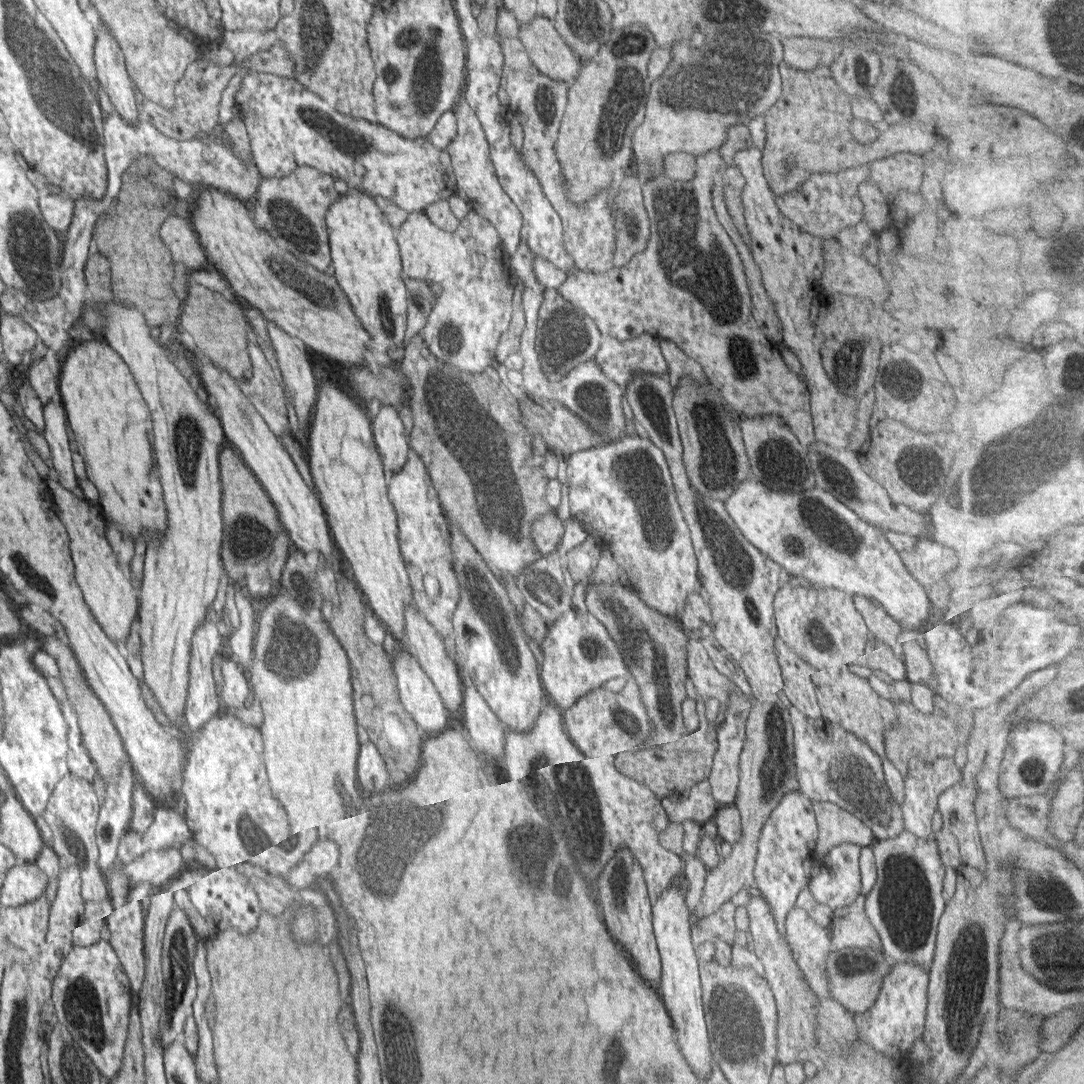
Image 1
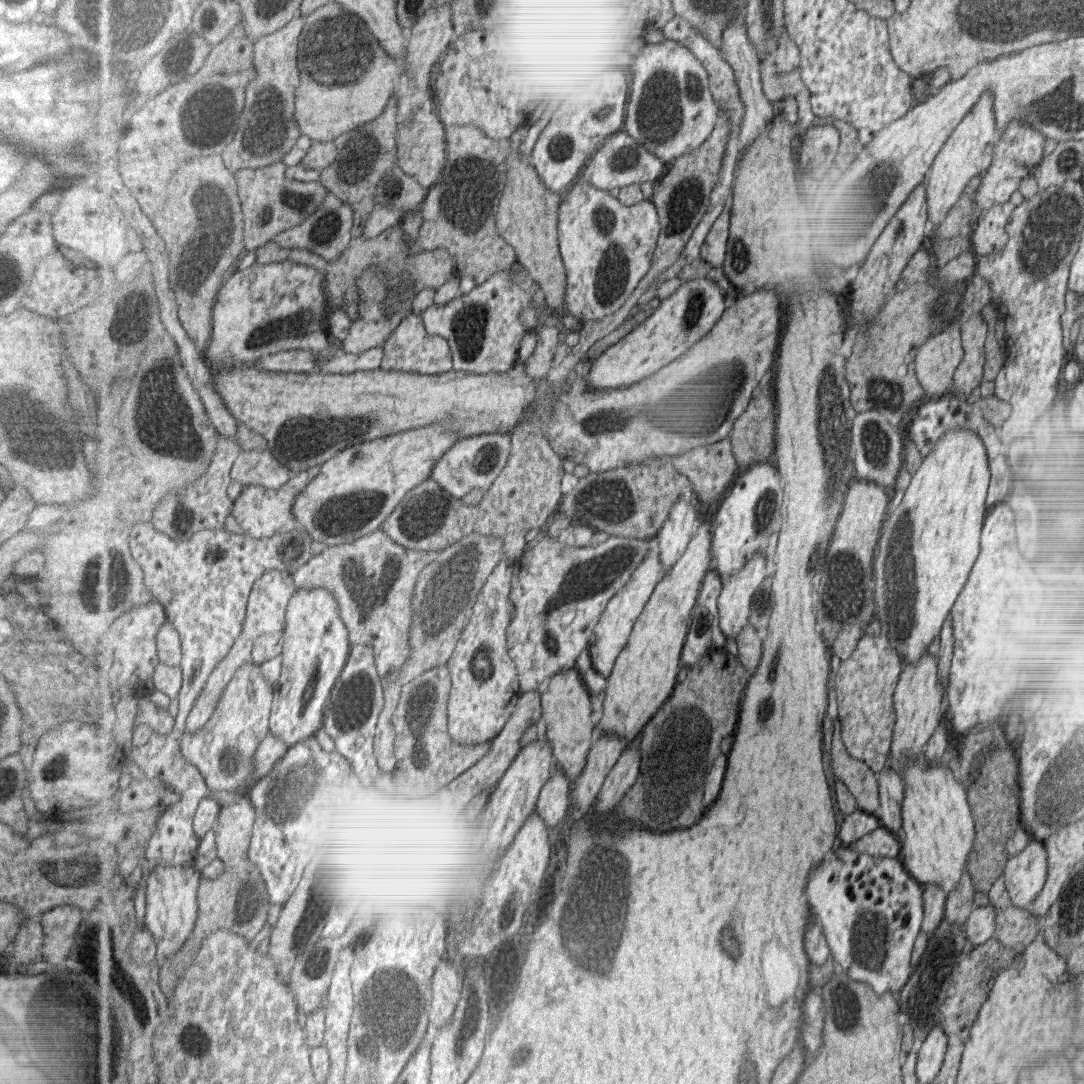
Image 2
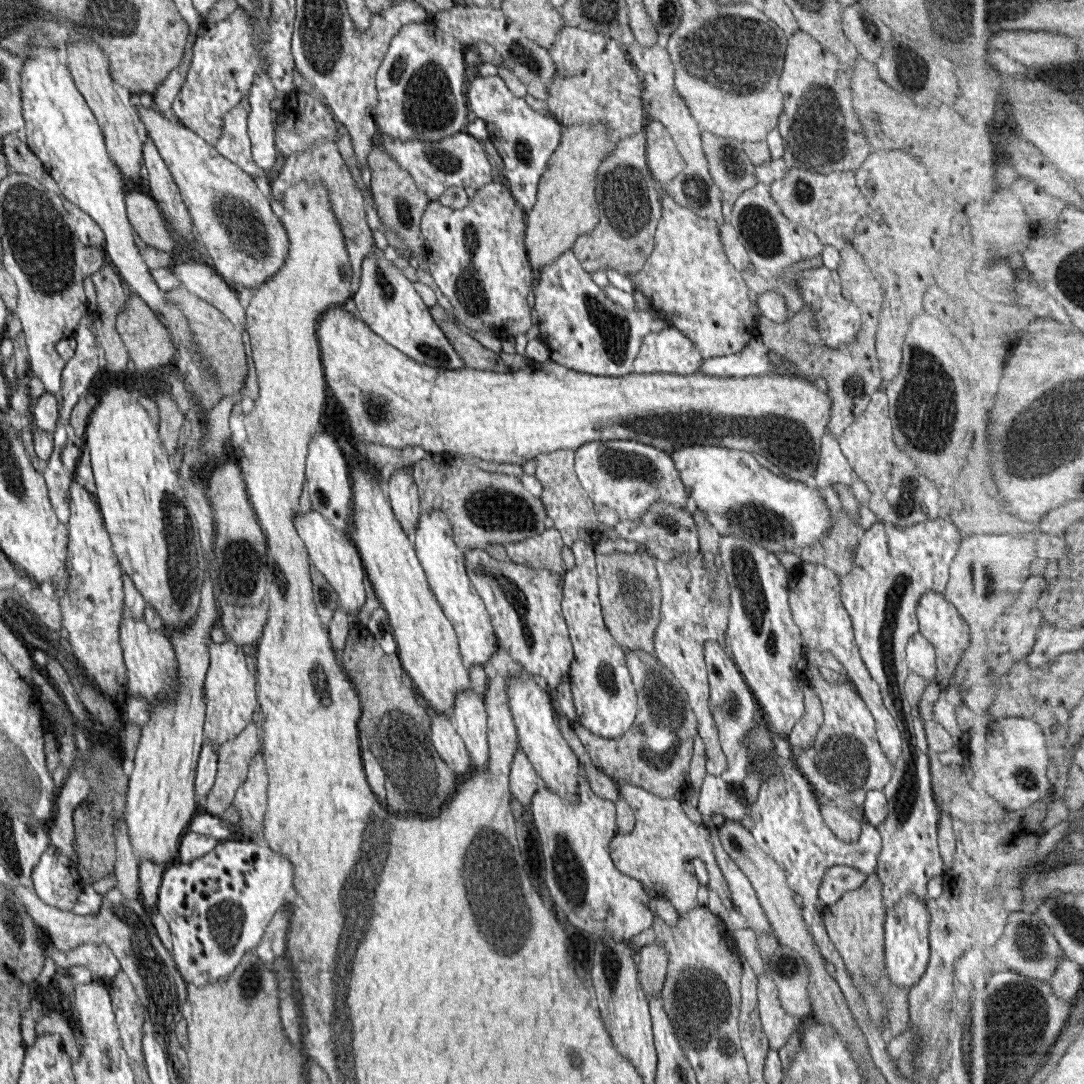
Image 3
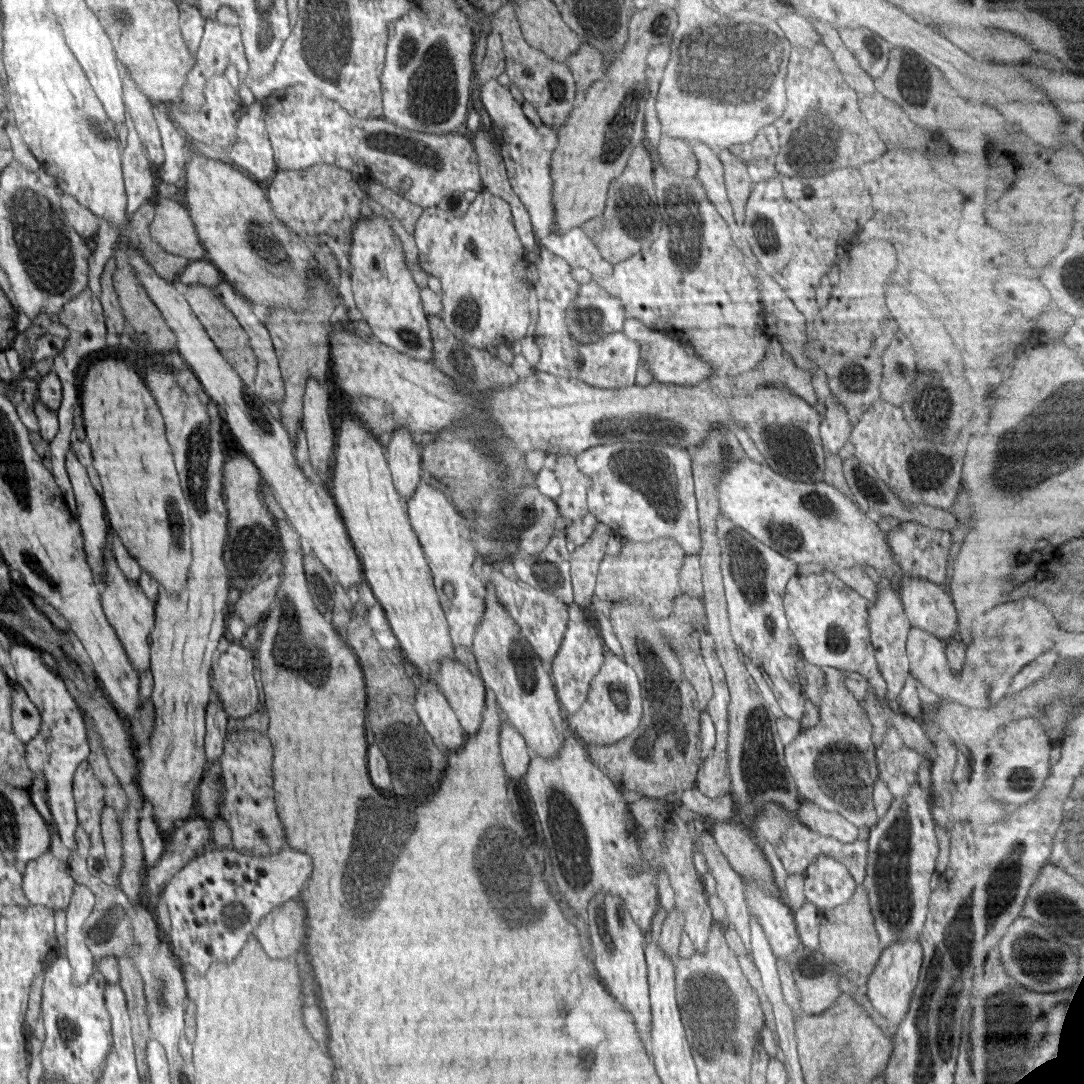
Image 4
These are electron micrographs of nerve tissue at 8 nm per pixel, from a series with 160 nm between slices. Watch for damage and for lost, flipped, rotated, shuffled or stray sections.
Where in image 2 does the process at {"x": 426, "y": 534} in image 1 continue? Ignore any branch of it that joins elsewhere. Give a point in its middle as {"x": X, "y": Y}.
{"x": 615, "y": 623}

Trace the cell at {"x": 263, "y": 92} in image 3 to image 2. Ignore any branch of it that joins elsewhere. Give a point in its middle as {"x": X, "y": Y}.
{"x": 818, "y": 146}

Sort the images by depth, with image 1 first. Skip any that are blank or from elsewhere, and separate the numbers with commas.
1, 4, 3, 2

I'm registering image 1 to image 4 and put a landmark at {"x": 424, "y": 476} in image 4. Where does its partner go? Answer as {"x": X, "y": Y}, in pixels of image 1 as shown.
{"x": 411, "y": 480}

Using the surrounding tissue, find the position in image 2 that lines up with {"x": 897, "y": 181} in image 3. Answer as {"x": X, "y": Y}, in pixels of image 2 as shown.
{"x": 186, "y": 181}

